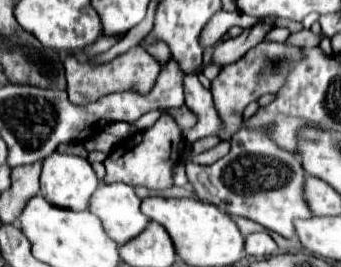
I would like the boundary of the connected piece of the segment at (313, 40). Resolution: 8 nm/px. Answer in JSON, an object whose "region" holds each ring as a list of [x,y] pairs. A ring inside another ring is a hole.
{"region":[[[297,31],[297,33],[291,33],[289,35],[289,39],[287,39],[287,43],[289,45],[297,45],[297,47],[307,47],[307,45],[319,45],[319,41],[321,41],[321,37],[317,37],[317,35],[313,35],[311,31]]]}

